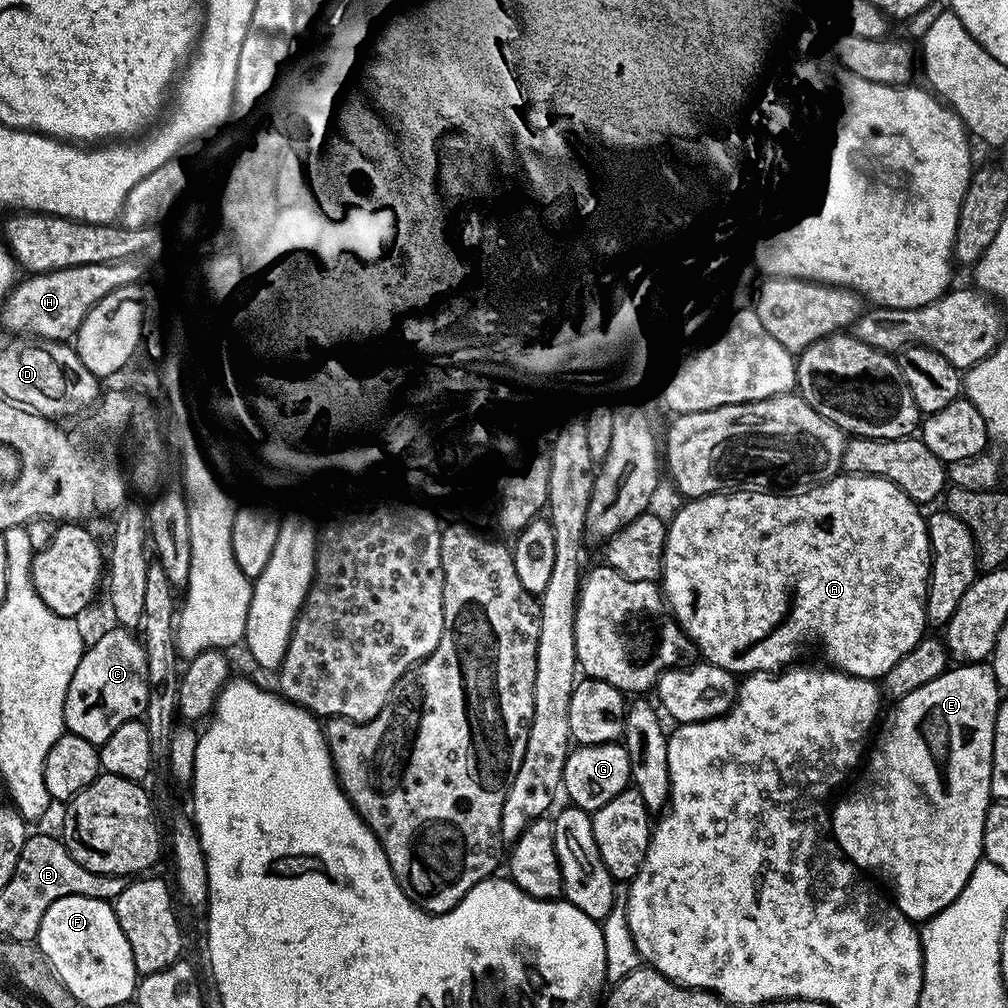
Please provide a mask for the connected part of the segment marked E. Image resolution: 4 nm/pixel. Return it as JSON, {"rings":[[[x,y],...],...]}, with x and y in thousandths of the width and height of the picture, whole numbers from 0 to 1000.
{"rings":[[[956,657],[951,661],[941,662],[940,666],[927,673],[927,677],[919,677],[919,681],[911,681],[911,685],[903,685],[903,688],[892,691],[886,697],[889,699],[886,700],[881,715],[879,715],[880,710],[876,715],[877,727],[874,728],[873,735],[869,738],[869,751],[865,754],[865,767],[861,770],[861,782],[849,782],[838,794],[828,795],[825,804],[825,829],[831,835],[831,839],[850,861],[866,870],[874,869],[885,880],[884,888],[887,890],[891,903],[895,903],[895,907],[899,907],[906,915],[919,914],[929,909],[938,899],[942,899],[942,895],[950,891],[962,867],[976,849],[976,816],[980,800],[985,797],[982,768],[984,767],[988,704],[994,697],[992,689],[994,689],[994,684],[989,679],[988,670],[984,668],[979,658]]]}

